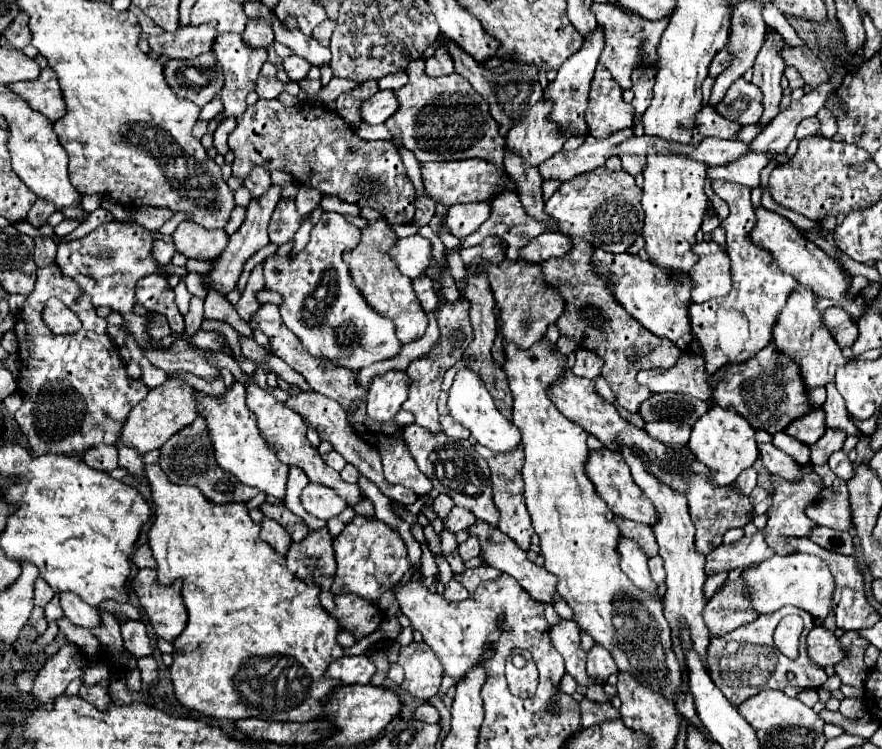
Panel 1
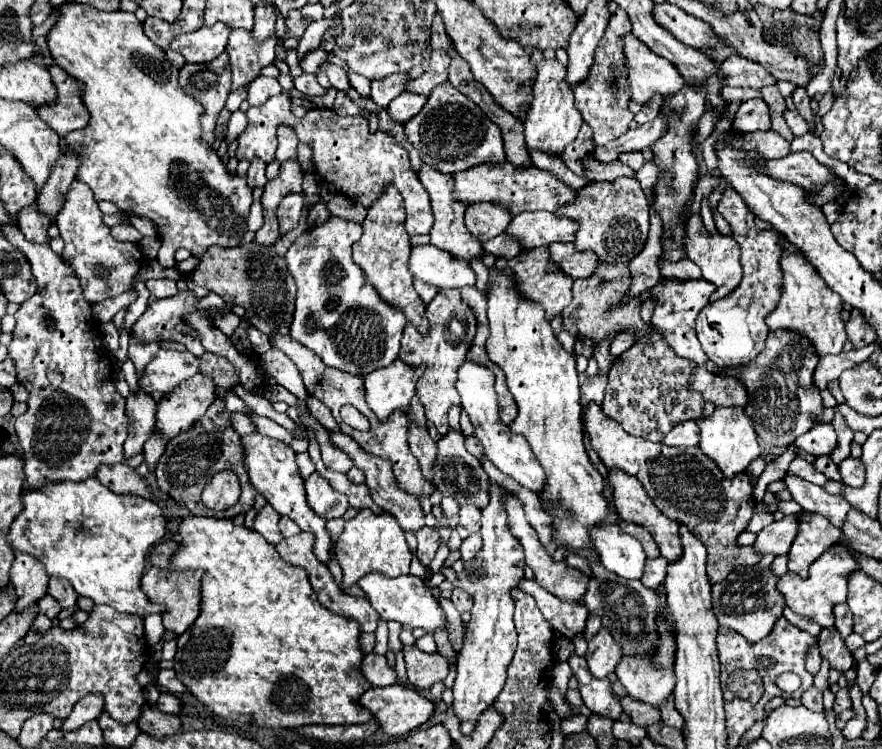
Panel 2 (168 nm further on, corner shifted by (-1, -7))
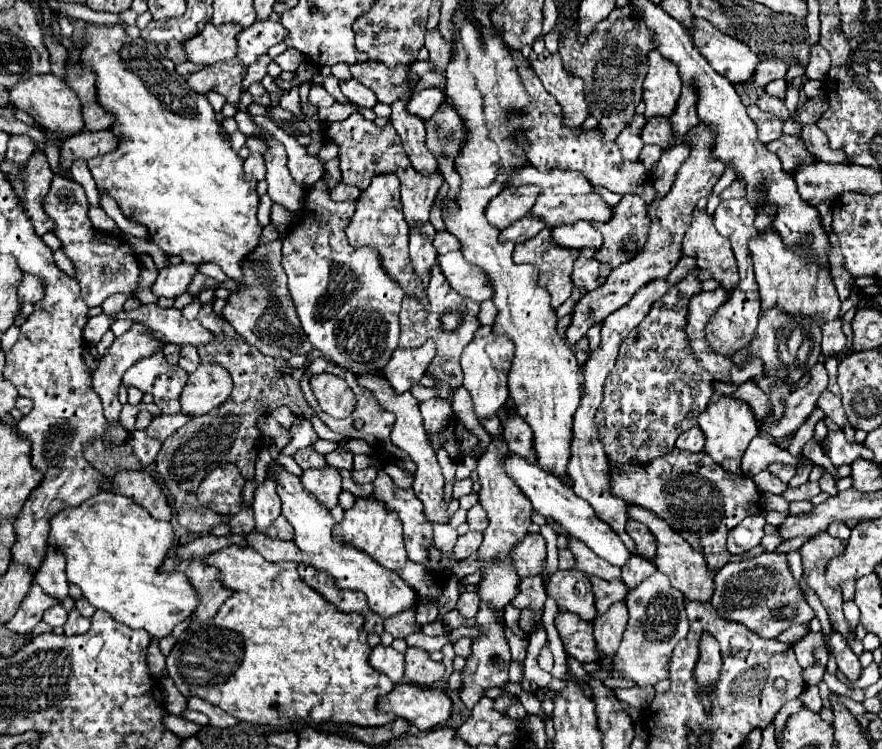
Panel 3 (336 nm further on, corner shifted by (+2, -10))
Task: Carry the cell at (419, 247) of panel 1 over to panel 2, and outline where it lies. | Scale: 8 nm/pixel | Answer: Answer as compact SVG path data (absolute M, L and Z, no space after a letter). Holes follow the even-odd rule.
M432 244L412 248L408 268L414 278L438 288L462 288L476 282L476 274L466 260L452 260L448 252Z

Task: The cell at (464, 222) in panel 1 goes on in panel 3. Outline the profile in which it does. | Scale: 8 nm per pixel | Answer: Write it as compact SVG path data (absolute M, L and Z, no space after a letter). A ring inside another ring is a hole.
M505 187L501 195L493 197L485 215L487 221L499 229L525 217L537 199L537 187Z

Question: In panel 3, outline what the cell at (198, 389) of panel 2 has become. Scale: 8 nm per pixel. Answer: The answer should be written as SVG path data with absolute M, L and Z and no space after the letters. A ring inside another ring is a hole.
M201 363L181 393L181 411L197 417L219 407L233 389L229 371L217 363Z

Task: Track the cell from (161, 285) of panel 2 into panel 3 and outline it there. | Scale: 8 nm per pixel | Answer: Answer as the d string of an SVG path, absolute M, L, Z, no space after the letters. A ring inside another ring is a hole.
M179 263L179 265L167 265L159 271L159 277L153 285L153 293L157 297L179 297L187 291L193 275L199 273L197 265Z

